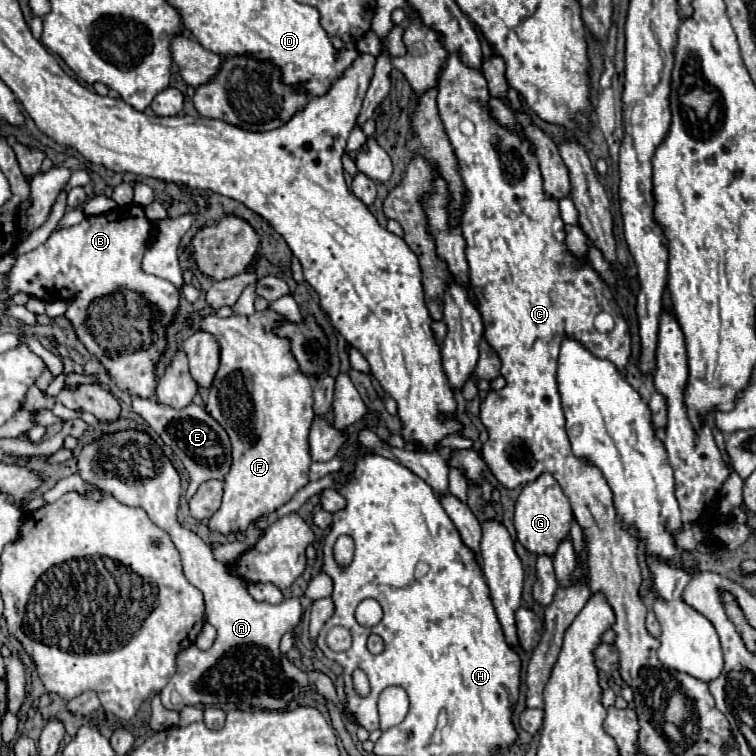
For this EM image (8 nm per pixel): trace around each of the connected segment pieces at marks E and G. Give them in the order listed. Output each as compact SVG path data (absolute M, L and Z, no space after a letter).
M133 398L133 410L163 438L163 442L173 450L173 454L183 462L187 468L191 482L185 492L185 498L189 500L201 482L217 478L223 480L223 476L231 468L231 442L227 432L221 428L221 424L207 414L203 406L189 404L181 410L175 410L171 406L165 406L157 402L155 398Z
M541 474L535 482L529 482L521 488L521 494L515 502L515 530L517 540L533 554L549 554L553 556L559 542L569 536L571 526L571 506L569 498L561 490L561 486L555 482L551 474Z

